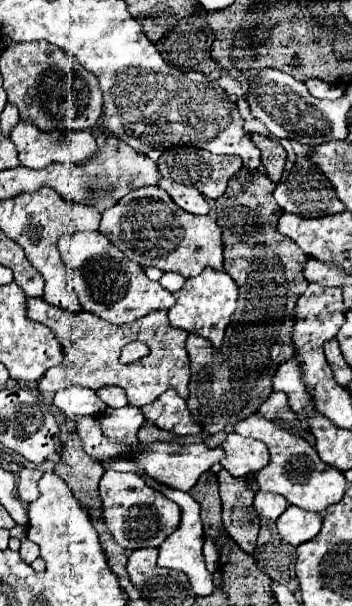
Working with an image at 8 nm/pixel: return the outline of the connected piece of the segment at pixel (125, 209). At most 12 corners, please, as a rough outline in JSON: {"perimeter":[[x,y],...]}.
{"perimeter":[[158,186],[102,212],[124,256],[198,276],[224,268],[222,230]]}

